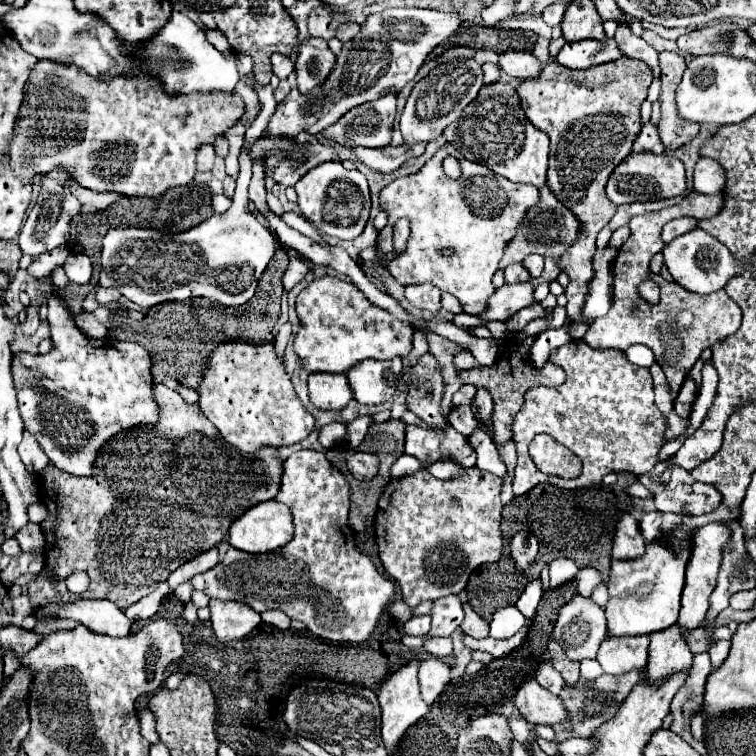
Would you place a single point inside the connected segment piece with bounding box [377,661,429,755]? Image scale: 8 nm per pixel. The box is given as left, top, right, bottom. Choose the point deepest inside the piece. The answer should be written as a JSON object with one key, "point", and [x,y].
{"point":[399,698]}

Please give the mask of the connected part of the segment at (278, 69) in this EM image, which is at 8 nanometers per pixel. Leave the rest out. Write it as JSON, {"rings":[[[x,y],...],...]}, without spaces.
{"rings":[[[275,53],[271,57],[271,63],[273,63],[273,73],[279,77],[279,79],[287,79],[289,73],[293,71],[293,61],[289,57],[283,57],[281,53]]]}

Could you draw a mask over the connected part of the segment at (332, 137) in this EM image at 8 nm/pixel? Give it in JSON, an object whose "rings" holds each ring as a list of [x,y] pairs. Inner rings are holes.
{"rings":[[[389,93],[385,97],[379,97],[377,101],[353,107],[335,125],[327,127],[323,135],[329,141],[345,147],[353,145],[371,149],[387,147],[391,145],[395,107],[397,107],[397,95]]]}

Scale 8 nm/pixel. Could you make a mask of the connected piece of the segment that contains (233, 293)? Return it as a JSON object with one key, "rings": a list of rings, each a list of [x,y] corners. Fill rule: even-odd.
{"rings":[[[245,147],[239,155],[239,165],[241,171],[233,205],[225,213],[213,215],[179,235],[165,235],[153,229],[111,229],[103,239],[99,285],[115,287],[121,295],[145,309],[165,301],[187,301],[191,297],[205,297],[225,307],[247,303],[253,297],[253,287],[257,287],[261,273],[283,245],[249,209],[247,187],[253,161]]]}

